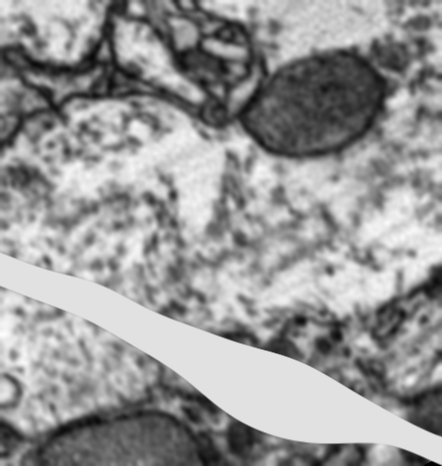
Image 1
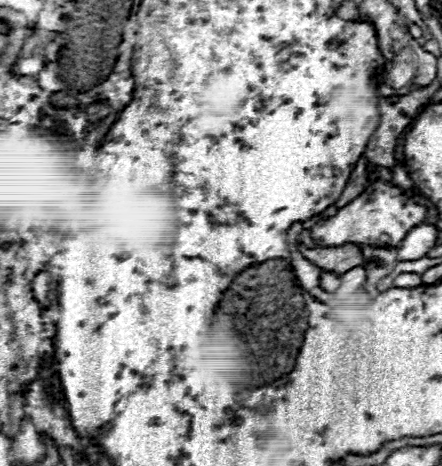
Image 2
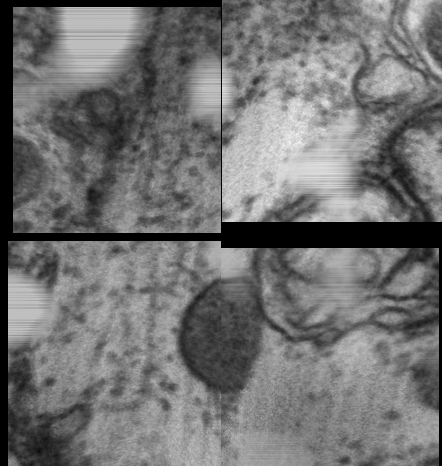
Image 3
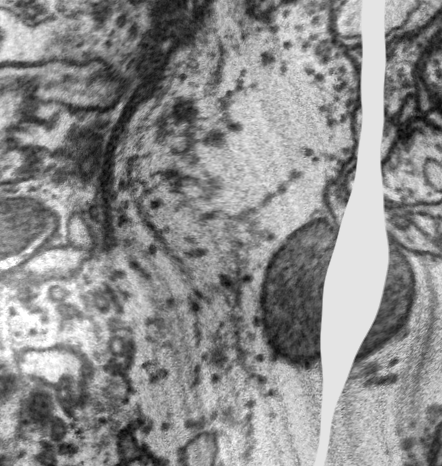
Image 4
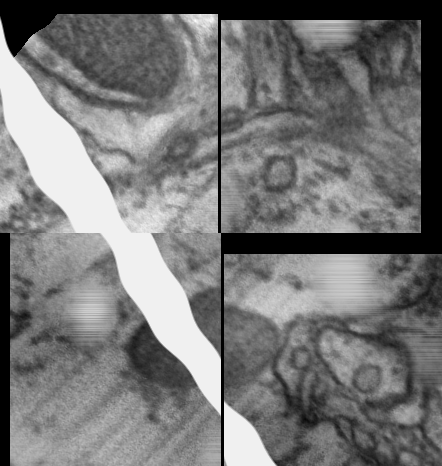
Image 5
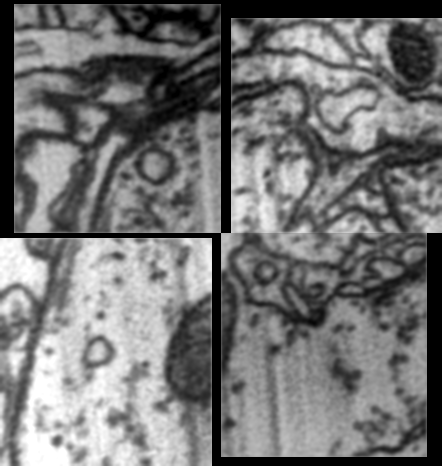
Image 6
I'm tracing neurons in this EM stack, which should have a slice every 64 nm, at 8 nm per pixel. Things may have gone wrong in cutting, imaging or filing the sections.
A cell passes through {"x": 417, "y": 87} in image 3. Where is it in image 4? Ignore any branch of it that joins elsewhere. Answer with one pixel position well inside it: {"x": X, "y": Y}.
{"x": 430, "y": 7}

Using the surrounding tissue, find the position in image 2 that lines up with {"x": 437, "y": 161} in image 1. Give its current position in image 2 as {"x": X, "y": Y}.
{"x": 151, "y": 401}

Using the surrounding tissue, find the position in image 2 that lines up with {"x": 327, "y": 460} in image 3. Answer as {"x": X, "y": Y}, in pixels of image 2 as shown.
{"x": 386, "y": 428}

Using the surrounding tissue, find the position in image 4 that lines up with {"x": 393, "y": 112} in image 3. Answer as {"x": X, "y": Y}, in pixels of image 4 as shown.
{"x": 403, "y": 38}

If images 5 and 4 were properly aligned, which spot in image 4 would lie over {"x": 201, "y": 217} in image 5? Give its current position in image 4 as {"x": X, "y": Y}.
{"x": 170, "y": 224}

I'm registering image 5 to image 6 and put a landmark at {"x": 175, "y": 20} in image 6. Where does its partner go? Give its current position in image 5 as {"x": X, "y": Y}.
{"x": 401, "y": 97}

